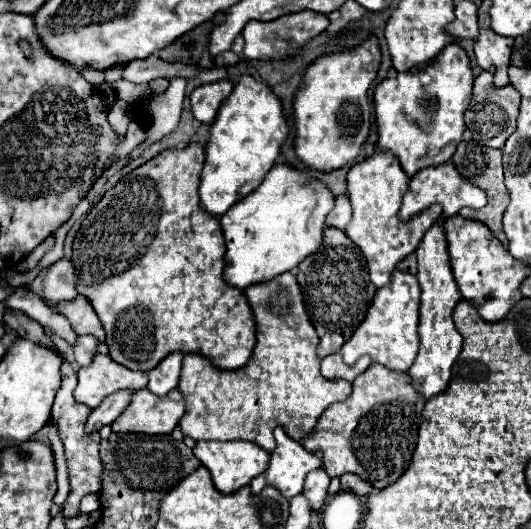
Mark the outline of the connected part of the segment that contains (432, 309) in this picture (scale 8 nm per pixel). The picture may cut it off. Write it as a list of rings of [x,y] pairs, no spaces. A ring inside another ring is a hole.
[[[441,216],[427,230],[427,234],[419,242],[415,254],[419,260],[417,280],[423,290],[421,292],[421,310],[419,310],[421,346],[419,346],[419,354],[413,362],[413,366],[409,368],[409,376],[415,384],[415,388],[421,390],[421,394],[425,398],[431,398],[437,392],[443,392],[447,388],[447,382],[451,378],[451,366],[455,364],[455,360],[461,352],[461,342],[463,342],[463,338],[457,332],[453,318],[451,318],[455,304],[461,300],[461,292],[451,274],[451,262],[449,262],[449,254],[447,254],[447,238],[445,238],[445,216]]]

